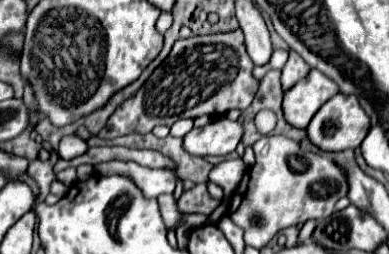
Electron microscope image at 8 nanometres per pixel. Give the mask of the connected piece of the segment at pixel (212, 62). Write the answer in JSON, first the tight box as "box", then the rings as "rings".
{"box":[98,28,260,140],"rings":[[[240,28],[234,32],[176,40],[168,58],[152,72],[152,76],[132,98],[124,100],[114,110],[98,136],[112,140],[134,132],[148,134],[154,126],[172,126],[180,118],[198,118],[202,114],[218,116],[232,108],[246,110],[252,104],[260,84],[260,80],[252,76],[252,70],[254,62],[246,52],[244,34]]]}

